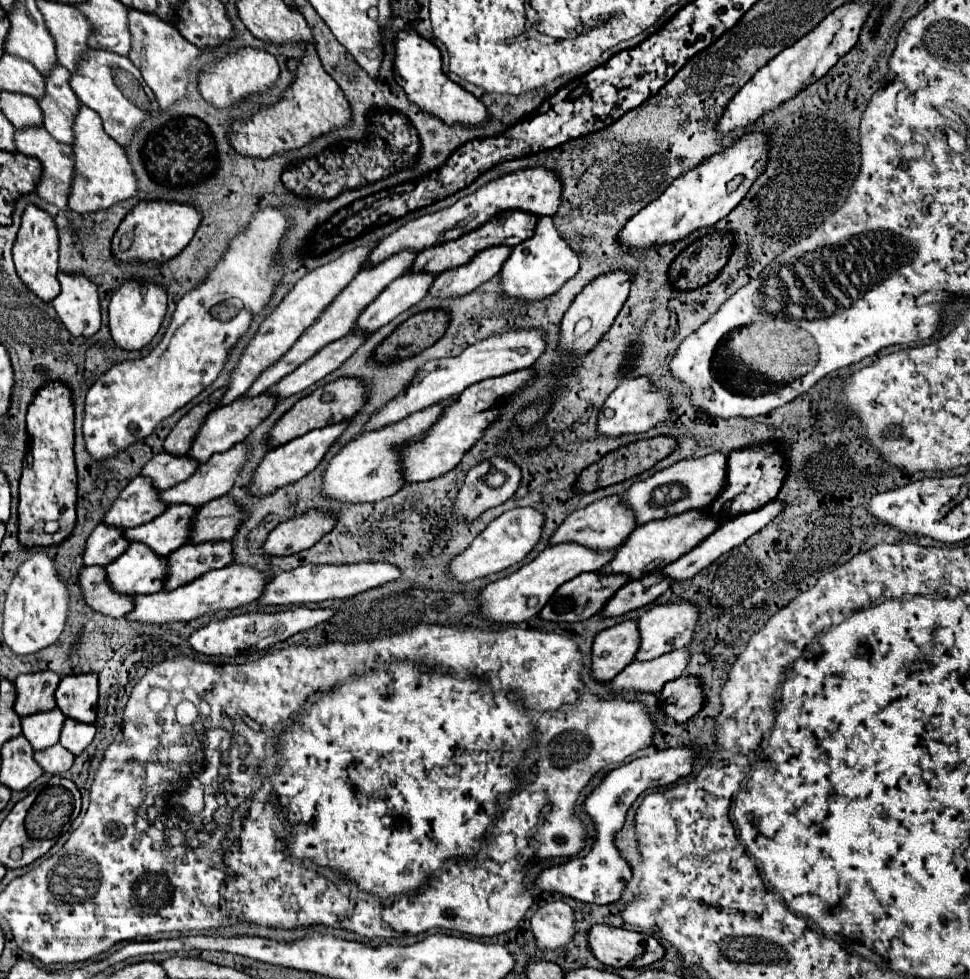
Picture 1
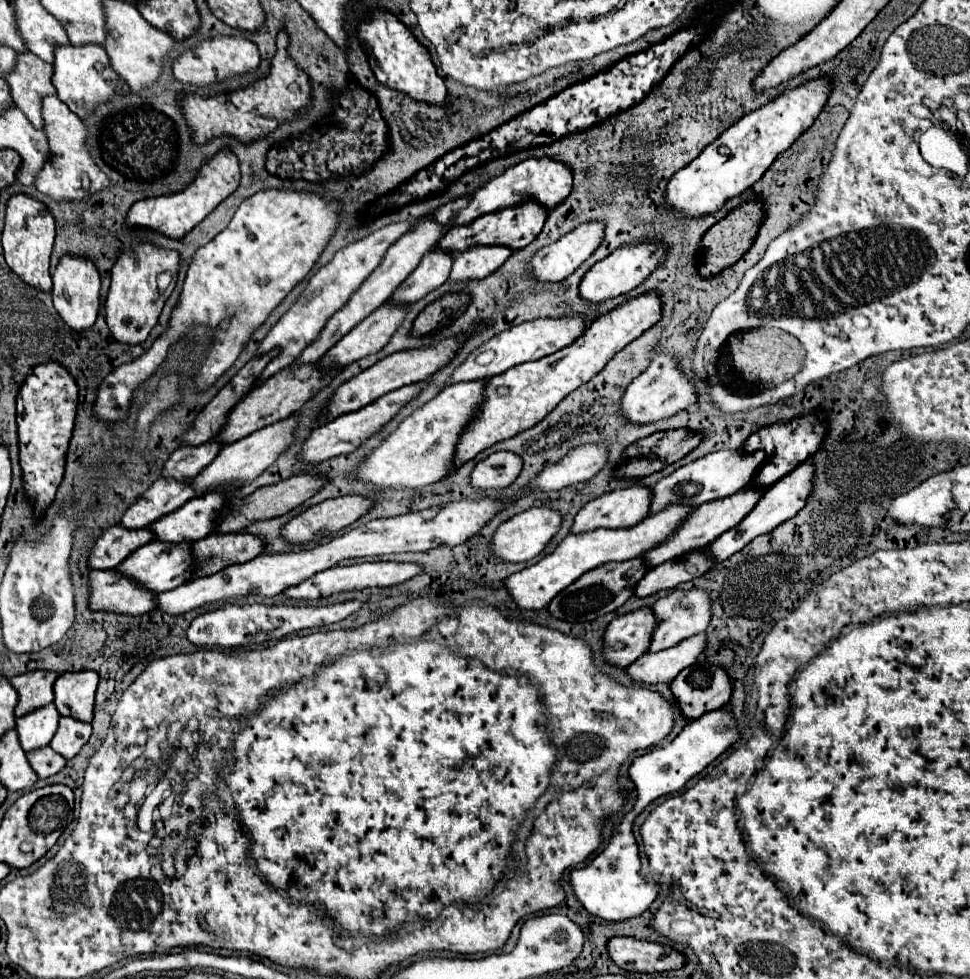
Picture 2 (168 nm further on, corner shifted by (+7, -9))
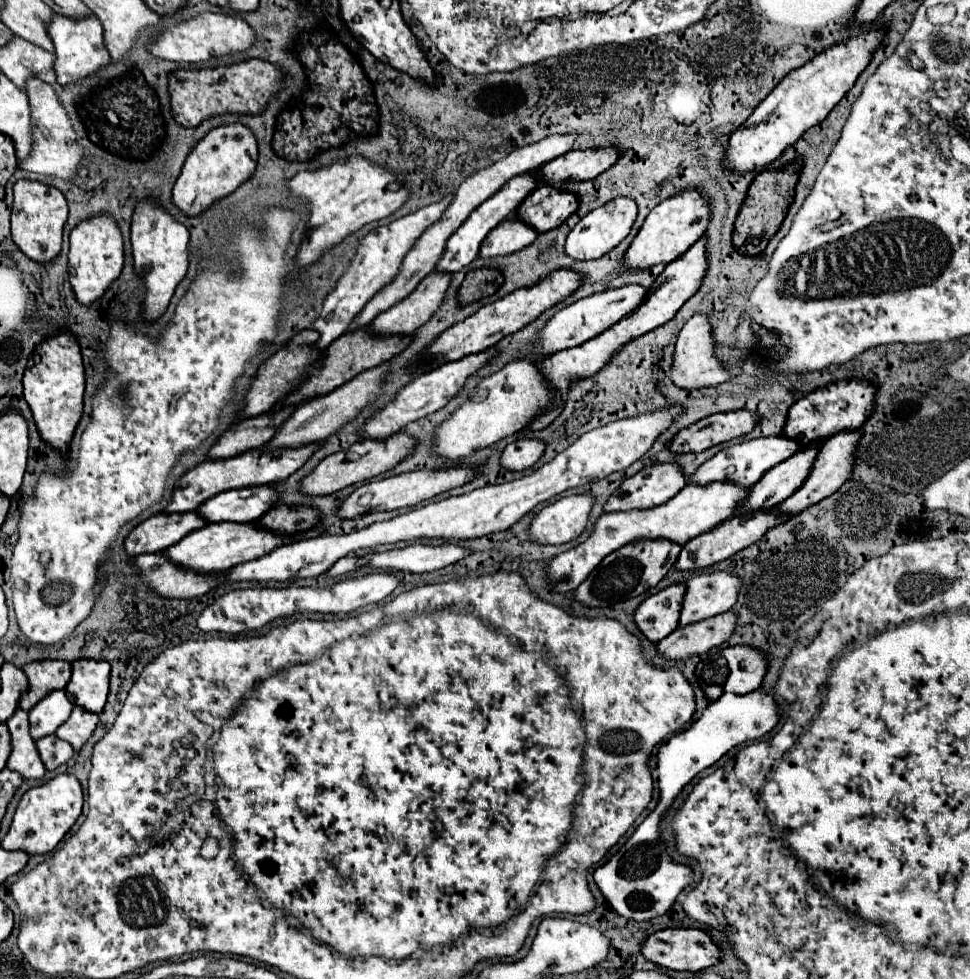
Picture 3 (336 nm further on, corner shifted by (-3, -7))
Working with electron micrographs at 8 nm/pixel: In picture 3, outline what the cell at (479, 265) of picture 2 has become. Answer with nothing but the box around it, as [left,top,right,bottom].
[480,217,538,259]

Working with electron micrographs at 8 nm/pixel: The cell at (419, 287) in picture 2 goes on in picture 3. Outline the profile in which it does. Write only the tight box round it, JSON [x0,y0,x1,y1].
[436,173,538,273]

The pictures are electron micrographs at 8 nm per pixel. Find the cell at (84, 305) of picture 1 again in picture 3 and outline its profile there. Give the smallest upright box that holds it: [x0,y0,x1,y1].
[70,215,124,307]

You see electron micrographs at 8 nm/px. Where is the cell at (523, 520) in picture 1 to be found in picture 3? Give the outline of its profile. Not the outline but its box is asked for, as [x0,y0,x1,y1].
[528,495,594,545]

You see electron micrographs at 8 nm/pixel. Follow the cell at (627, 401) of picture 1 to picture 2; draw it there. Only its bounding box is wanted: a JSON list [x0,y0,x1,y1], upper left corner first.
[622,353,698,423]

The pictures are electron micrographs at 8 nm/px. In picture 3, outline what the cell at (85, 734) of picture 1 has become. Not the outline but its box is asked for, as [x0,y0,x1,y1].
[56,707,98,751]

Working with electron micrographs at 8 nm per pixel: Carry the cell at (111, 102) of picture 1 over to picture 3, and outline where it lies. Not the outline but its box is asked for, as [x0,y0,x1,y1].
[48,15,110,87]

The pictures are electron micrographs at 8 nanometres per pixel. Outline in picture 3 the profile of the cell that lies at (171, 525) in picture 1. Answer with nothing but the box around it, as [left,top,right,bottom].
[196,485,276,523]

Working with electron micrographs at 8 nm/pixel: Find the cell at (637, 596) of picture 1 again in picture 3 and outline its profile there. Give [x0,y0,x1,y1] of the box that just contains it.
[676,511,786,571]

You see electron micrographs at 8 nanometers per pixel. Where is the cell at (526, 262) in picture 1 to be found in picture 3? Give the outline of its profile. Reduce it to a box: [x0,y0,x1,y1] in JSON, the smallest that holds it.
[566,197,636,261]

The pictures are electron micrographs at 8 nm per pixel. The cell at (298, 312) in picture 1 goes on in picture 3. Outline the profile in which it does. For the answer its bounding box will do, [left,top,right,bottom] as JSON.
[312,197,452,351]

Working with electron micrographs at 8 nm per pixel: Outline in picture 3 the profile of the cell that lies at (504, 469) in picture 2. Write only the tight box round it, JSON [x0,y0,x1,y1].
[500,439,544,471]

